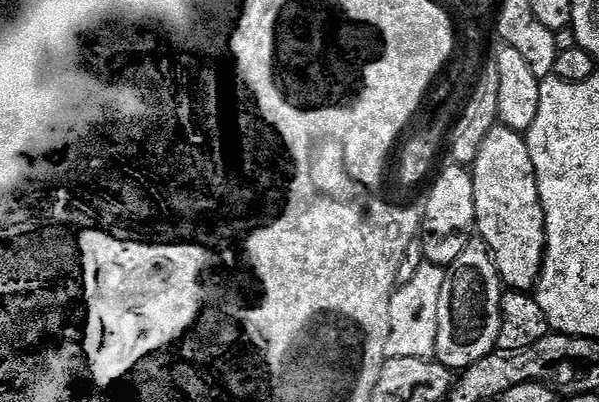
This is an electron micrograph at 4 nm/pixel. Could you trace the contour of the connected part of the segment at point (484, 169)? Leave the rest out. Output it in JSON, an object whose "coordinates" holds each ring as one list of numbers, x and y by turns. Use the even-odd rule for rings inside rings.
{"coordinates":[[495,126,484,138,484,146,480,146,472,175,474,224,481,243,494,257,493,271,498,272,509,291,533,293,538,287,546,253,546,223,525,135]]}

